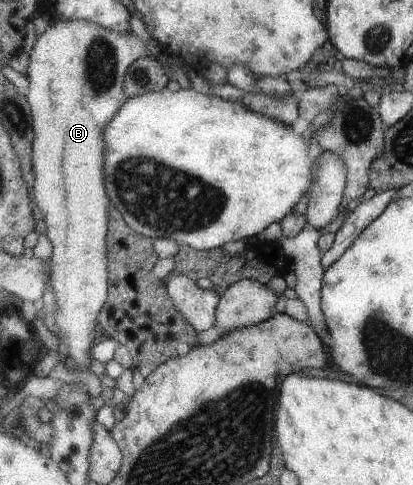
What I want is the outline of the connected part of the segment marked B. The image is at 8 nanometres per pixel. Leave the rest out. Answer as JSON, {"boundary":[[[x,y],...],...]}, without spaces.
{"boundary":[[[56,19],[51,20],[45,31],[37,37],[34,48],[29,58],[28,79],[30,80],[30,88],[26,96],[33,110],[33,119],[35,120],[35,146],[33,150],[33,166],[36,175],[36,182],[32,188],[34,201],[40,210],[44,213],[44,222],[46,222],[46,236],[52,242],[52,256],[49,264],[51,270],[51,282],[54,296],[57,302],[57,314],[55,315],[55,323],[59,327],[58,336],[65,338],[67,346],[66,357],[71,357],[76,362],[76,367],[72,370],[75,374],[77,370],[87,371],[88,364],[92,364],[93,359],[90,358],[90,348],[94,346],[94,338],[97,334],[101,334],[100,326],[97,324],[100,311],[103,309],[105,298],[107,297],[107,259],[106,259],[106,234],[109,230],[106,225],[108,214],[106,212],[106,204],[110,202],[106,194],[104,186],[104,127],[111,118],[118,112],[120,106],[128,97],[123,93],[123,78],[126,76],[128,68],[140,57],[155,56],[160,54],[162,50],[160,44],[154,39],[148,38],[145,42],[138,39],[136,35],[128,31],[113,31],[105,26],[88,22],[84,19]]]}

